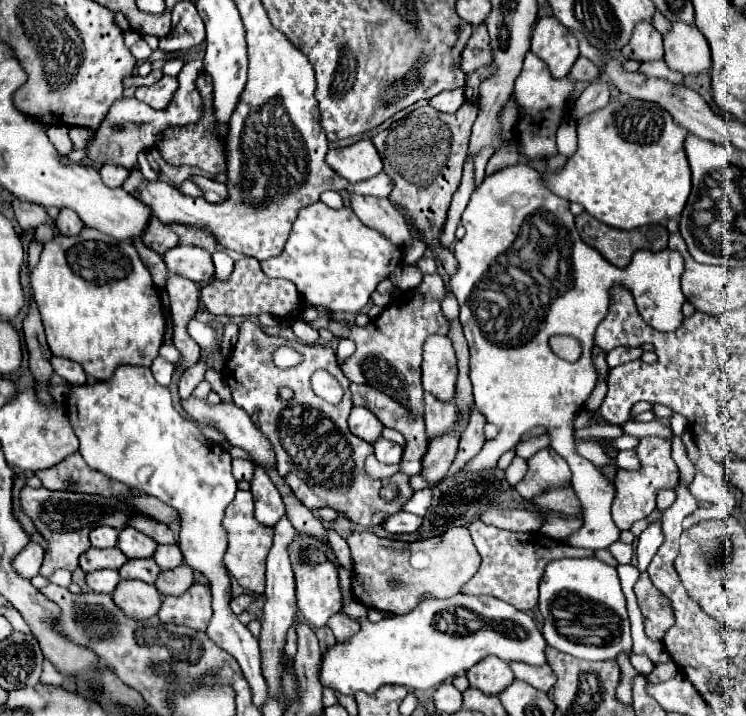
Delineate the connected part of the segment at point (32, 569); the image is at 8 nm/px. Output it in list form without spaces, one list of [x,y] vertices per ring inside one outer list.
[[[26,546],[14,560],[14,568],[16,572],[20,572],[20,576],[24,578],[34,578],[40,570],[44,558],[44,548],[42,546]]]

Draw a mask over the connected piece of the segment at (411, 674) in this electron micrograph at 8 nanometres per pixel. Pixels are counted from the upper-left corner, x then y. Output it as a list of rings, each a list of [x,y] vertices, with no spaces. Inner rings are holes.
[[[460,592],[450,598],[436,598],[424,594],[422,602],[412,612],[380,622],[370,622],[368,609],[357,601],[344,606],[344,613],[359,621],[360,632],[348,642],[330,648],[320,668],[322,686],[342,694],[356,694],[358,690],[372,694],[380,684],[430,690],[468,672],[490,654],[506,662],[524,662],[532,666],[544,666],[548,662],[546,640],[534,618],[494,596]]]

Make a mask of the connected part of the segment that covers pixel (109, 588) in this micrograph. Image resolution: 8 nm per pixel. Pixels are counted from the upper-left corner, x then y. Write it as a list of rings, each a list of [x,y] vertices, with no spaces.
[[[94,570],[94,572],[86,574],[86,584],[92,592],[112,594],[118,580],[120,580],[120,576],[116,570]]]

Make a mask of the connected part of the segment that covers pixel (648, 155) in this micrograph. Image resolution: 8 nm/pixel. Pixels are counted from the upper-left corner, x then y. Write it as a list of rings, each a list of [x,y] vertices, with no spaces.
[[[626,100],[608,104],[604,110],[594,112],[578,122],[578,150],[568,164],[552,176],[542,176],[544,184],[558,196],[578,202],[584,206],[588,214],[598,218],[600,222],[620,228],[620,230],[634,230],[646,224],[658,224],[662,220],[676,218],[688,200],[692,178],[690,166],[684,152],[688,130],[680,128],[670,112],[660,108],[658,104],[644,102],[644,100]]]

